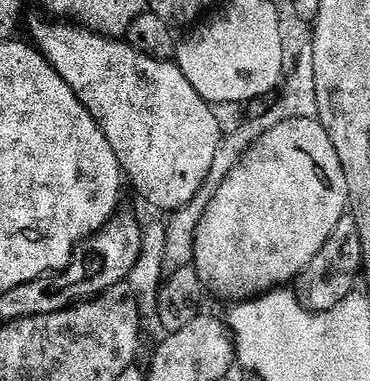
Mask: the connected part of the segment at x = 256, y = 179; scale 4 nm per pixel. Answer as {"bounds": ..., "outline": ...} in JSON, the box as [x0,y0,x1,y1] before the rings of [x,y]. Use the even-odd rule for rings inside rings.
{"bounds":[194,118,350,301],"outline":[[[281,118],[281,123],[276,123],[268,132],[261,134],[253,146],[249,149],[242,161],[235,166],[226,181],[222,184],[222,189],[218,192],[218,197],[211,202],[211,208],[205,213],[201,221],[201,227],[196,237],[196,257],[194,266],[199,271],[201,278],[209,288],[212,287],[224,299],[231,301],[243,301],[255,299],[257,295],[266,295],[270,291],[283,288],[291,279],[296,279],[305,274],[308,267],[314,261],[323,246],[330,241],[335,231],[341,230],[340,222],[344,219],[348,207],[350,211],[350,196],[348,193],[348,181],[344,172],[344,165],[338,155],[338,149],[334,147],[334,141],[330,139],[330,133],[324,128],[319,118],[313,119],[288,119]]]}

